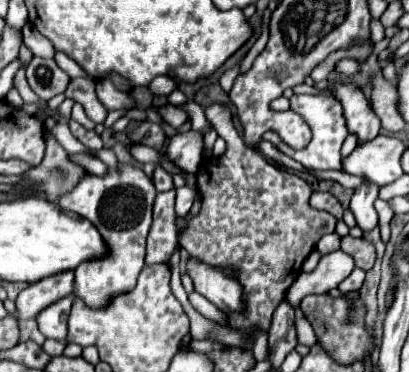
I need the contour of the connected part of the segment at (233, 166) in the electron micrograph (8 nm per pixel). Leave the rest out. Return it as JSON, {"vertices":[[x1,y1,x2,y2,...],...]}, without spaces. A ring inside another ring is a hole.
{"vertices":[[225,104,205,106,205,116,227,142,223,156,201,162,195,178,201,210,195,216,177,218,179,244,189,256,217,268,229,268,243,286,243,312,225,312,227,328,241,330,247,338,253,330,269,330,275,308,301,272,303,260,313,252,323,234,335,232,335,218,309,204,311,188,295,172,279,170,265,156,251,150,237,134,231,110]]}

